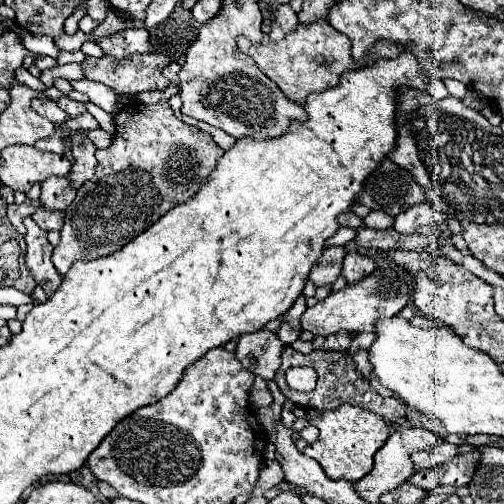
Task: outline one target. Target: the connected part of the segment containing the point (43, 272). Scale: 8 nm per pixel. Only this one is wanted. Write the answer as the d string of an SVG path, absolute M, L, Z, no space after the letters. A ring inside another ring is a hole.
M30 217L24 219L24 225L28 229L26 233L26 267L30 269L30 275L34 281L44 289L46 295L52 295L56 287L62 283L62 275L56 271L52 263L52 251L54 247L48 243L46 233L34 225Z

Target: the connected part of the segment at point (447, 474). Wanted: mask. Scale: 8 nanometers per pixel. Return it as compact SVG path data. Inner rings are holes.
M478 451L464 453L464 455L458 455L456 459L444 463L444 465L416 471L408 481L412 481L414 485L420 485L420 489L424 489L426 493L440 487L440 485L462 487L462 485L468 485L472 481L472 475L474 475L478 463L480 463Z

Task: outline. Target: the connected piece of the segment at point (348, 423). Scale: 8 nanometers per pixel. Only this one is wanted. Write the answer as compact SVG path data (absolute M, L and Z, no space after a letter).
M344 403L334 411L324 411L322 415L308 419L308 423L318 427L320 435L316 443L310 443L304 449L304 455L316 459L330 479L348 479L352 483L370 473L374 465L374 453L386 443L390 435L384 419L350 403Z

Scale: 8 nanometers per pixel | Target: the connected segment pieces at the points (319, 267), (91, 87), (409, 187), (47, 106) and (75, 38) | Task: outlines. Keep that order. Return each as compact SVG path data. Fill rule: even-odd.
M330 247L330 249L324 249L324 253L320 255L320 259L314 263L314 267L310 269L308 273L308 279L316 285L316 287L322 287L322 285L332 285L340 271L342 271L342 259L344 259L344 247Z
M82 79L82 81L70 81L72 87L84 95L90 97L90 101L94 105L98 105L100 109L104 109L106 113L116 113L116 93L112 93L112 89L108 89L106 85L100 85L100 83L94 83L94 81L88 81L88 79Z
M384 159L380 167L364 181L364 189L358 195L358 201L374 211L384 211L396 217L404 209L416 203L424 203L424 189L412 181L408 171Z
M32 99L32 109L36 113L40 113L42 117L46 117L52 123L64 123L70 119L70 115L66 111L62 111L54 101L50 99Z
M78 31L78 33L74 33L74 35L62 33L60 37L54 39L56 47L60 47L60 49L64 49L64 51L78 51L78 49L82 47L82 43L86 43L86 41L94 41L94 39L92 39L90 35L86 35L86 33L82 33L82 31Z

